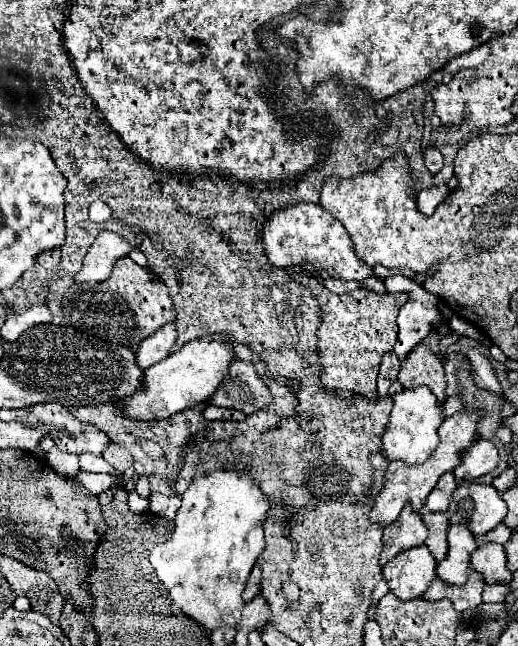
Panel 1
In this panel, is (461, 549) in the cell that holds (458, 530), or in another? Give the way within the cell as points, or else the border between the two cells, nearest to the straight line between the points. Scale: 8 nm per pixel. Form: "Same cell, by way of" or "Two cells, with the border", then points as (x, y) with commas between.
Same cell, by way of (462, 539)

